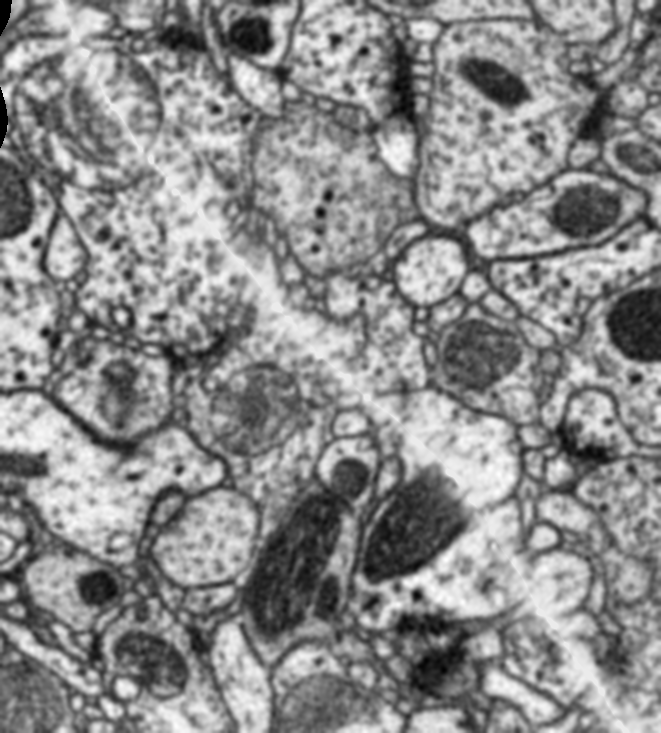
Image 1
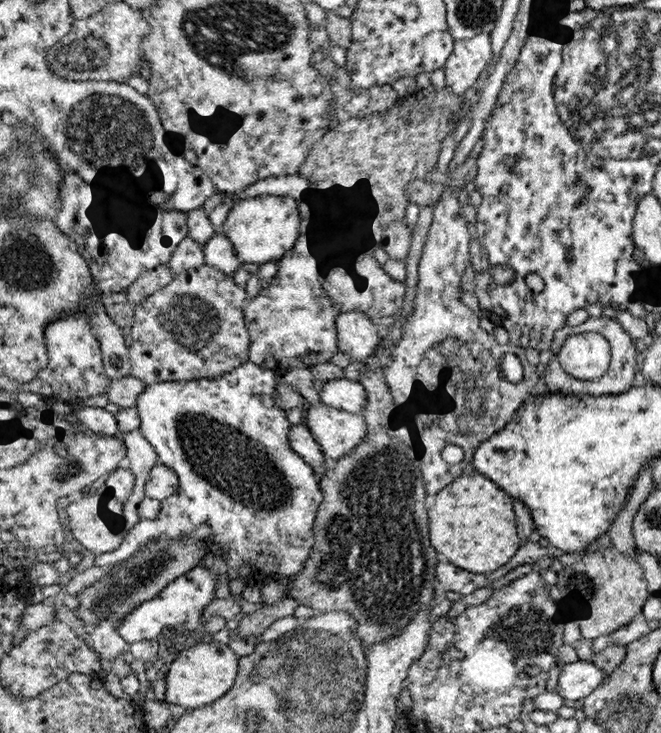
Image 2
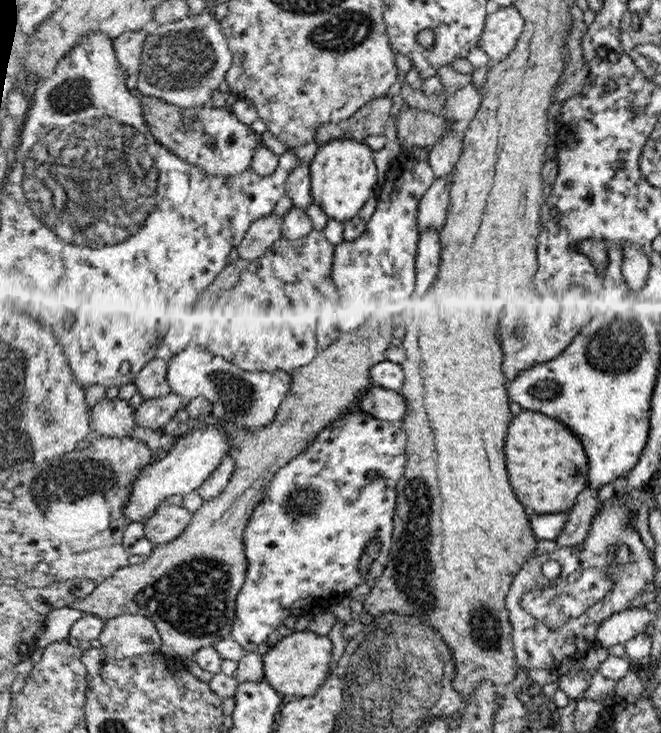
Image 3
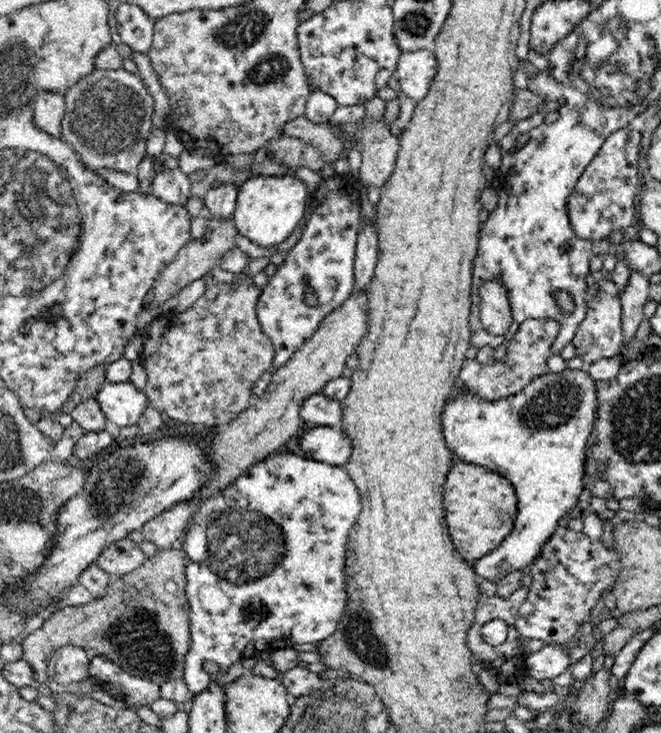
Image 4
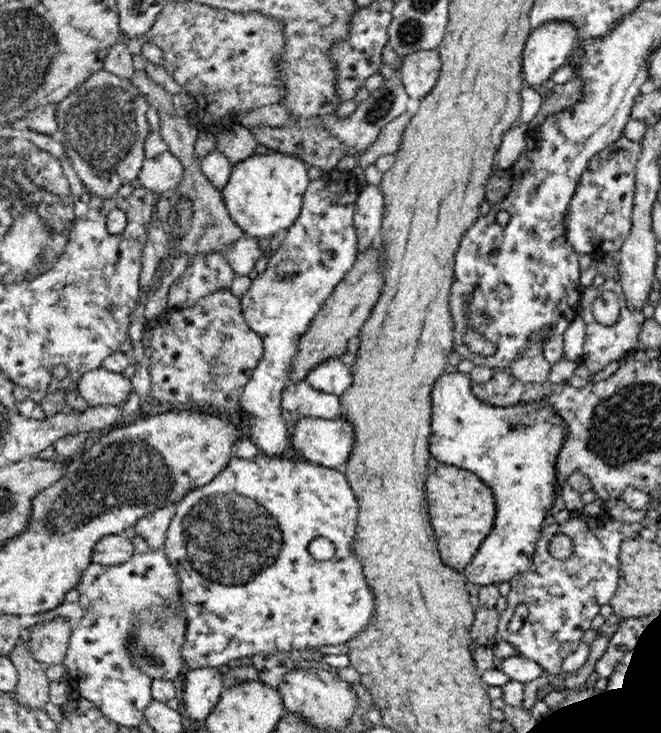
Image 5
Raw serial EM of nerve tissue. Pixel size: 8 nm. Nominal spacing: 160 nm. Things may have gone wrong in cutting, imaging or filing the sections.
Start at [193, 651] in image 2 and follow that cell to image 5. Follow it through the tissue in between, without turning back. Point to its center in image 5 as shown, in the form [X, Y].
[249, 712]

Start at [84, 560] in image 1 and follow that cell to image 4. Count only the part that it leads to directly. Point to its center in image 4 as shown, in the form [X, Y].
[653, 573]

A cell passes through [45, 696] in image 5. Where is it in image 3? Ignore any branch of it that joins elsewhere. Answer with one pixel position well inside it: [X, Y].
[187, 589]

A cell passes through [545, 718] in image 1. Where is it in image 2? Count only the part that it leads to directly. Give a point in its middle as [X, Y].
[182, 603]

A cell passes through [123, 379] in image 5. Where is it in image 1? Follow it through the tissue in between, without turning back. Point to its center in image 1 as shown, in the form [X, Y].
[431, 549]

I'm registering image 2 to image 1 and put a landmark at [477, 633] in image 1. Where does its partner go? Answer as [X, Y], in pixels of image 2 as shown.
[181, 567]

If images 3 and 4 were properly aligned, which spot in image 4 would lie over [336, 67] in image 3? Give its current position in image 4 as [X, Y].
[255, 109]

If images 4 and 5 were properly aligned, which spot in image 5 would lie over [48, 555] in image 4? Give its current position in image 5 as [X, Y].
[36, 546]

